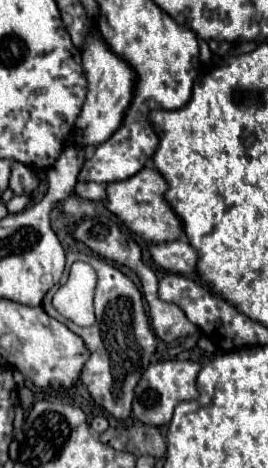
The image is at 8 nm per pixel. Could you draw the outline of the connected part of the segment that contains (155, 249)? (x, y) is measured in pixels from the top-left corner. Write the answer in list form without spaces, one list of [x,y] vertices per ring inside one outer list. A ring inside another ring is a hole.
[[[183,235],[175,241],[149,245],[149,253],[151,253],[151,259],[169,273],[179,273],[179,275],[195,273],[197,253]]]

